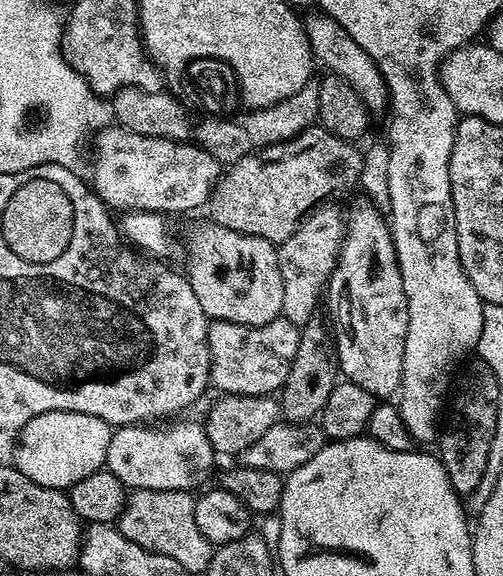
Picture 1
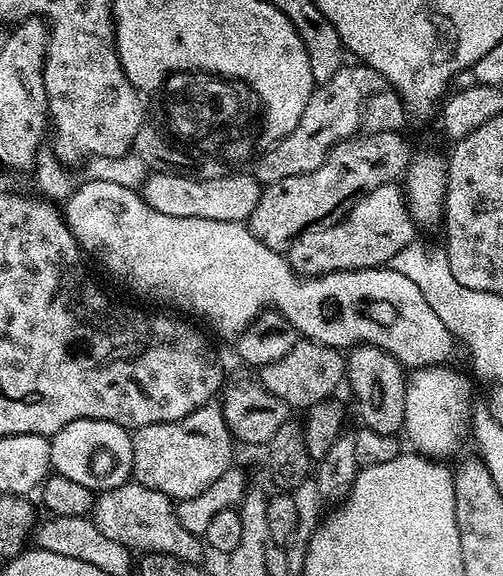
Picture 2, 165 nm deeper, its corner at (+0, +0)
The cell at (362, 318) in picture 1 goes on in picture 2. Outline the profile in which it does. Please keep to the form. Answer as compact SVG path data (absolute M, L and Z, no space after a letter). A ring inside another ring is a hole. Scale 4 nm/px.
M373 344L353 347L346 356L346 384L352 387L360 424L378 434L396 436L404 427L406 418L406 369L388 352Z

